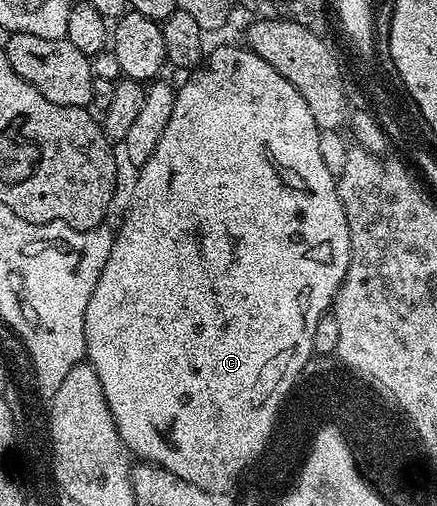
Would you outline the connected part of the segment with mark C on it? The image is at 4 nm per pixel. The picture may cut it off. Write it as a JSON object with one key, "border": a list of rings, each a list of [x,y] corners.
{"border":[[[219,45],[215,50],[206,54],[201,67],[196,68],[190,74],[191,77],[183,86],[178,86],[173,103],[173,115],[169,115],[169,123],[165,127],[165,135],[161,135],[161,143],[157,143],[157,151],[149,155],[149,159],[138,170],[139,178],[135,181],[135,190],[131,193],[131,210],[123,217],[123,226],[119,233],[114,234],[115,242],[109,251],[109,259],[105,263],[105,271],[101,271],[101,279],[97,279],[97,287],[93,287],[93,295],[89,299],[89,307],[85,307],[85,343],[87,344],[86,360],[95,368],[101,379],[101,387],[107,392],[109,411],[115,417],[117,431],[123,434],[123,442],[136,458],[146,459],[148,462],[161,465],[164,469],[179,474],[181,479],[194,481],[197,487],[217,486],[232,476],[233,471],[239,467],[239,461],[246,461],[249,455],[255,454],[255,445],[263,445],[263,429],[271,422],[271,405],[278,404],[279,397],[285,395],[287,381],[292,382],[296,373],[303,370],[309,355],[315,353],[313,347],[313,331],[315,321],[321,319],[324,313],[332,308],[335,292],[339,289],[339,283],[345,279],[347,264],[351,258],[351,240],[349,239],[349,223],[345,219],[345,207],[341,207],[339,187],[336,174],[331,173],[327,161],[323,158],[323,145],[319,142],[321,130],[319,124],[313,119],[309,111],[309,103],[301,99],[297,87],[285,79],[261,55],[257,55],[249,47],[239,45]]]}

